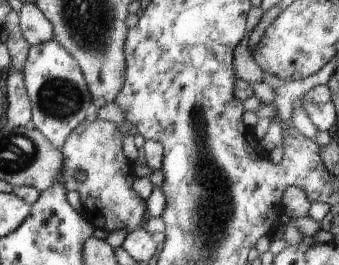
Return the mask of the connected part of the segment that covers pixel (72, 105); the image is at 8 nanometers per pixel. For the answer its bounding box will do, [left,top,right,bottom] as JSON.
[23,39,92,149]

